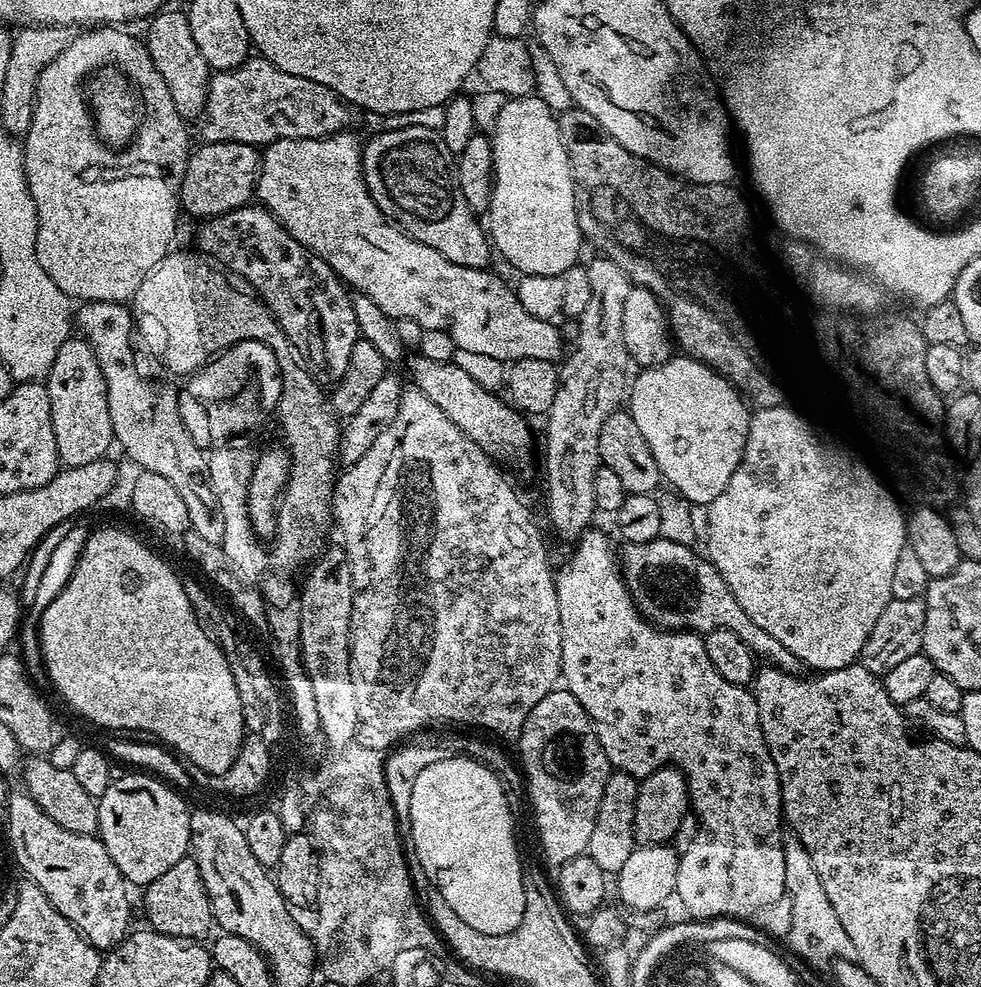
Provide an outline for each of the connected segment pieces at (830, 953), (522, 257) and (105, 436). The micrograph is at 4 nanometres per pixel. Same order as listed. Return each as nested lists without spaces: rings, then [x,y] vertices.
[[[795,834],[784,837],[784,857],[786,858],[786,886],[782,898],[766,914],[758,920],[762,927],[776,940],[788,944],[788,948],[803,963],[816,966],[819,960],[855,961],[854,945],[842,922],[838,922],[838,914],[834,906],[830,906],[830,898],[826,898],[826,890],[818,878],[818,870],[814,870],[814,862],[810,862],[810,854],[802,846],[800,839]]]
[[[539,94],[505,99],[497,116],[492,141],[492,201],[486,213],[486,232],[500,252],[523,275],[561,276],[580,256],[582,237],[574,210],[574,182],[570,162],[558,134],[557,113]]]
[[[69,338],[62,342],[54,364],[46,377],[50,398],[50,418],[54,442],[64,468],[86,466],[101,459],[108,447],[113,447],[114,437],[110,410],[106,398],[104,375],[94,358],[94,350],[82,338]]]

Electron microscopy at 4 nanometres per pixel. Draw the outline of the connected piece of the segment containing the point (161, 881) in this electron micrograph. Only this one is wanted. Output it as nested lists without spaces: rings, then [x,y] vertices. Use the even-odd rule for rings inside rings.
[[[191,855],[183,856],[162,878],[154,878],[144,889],[144,912],[148,915],[147,927],[179,940],[203,941],[208,931],[213,931],[212,899],[206,894],[198,862]]]

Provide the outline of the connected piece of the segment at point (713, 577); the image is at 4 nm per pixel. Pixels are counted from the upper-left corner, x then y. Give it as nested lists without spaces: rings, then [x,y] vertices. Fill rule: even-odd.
[[[661,538],[649,544],[624,544],[622,550],[624,553],[621,551],[618,556],[620,575],[634,606],[649,624],[669,632],[707,634],[717,630],[730,631],[746,644],[757,661],[779,672],[787,672],[789,676],[801,675],[800,660],[794,658],[778,638],[750,622],[746,610],[738,606],[738,598],[734,598],[711,560],[703,555],[695,556],[691,547]]]

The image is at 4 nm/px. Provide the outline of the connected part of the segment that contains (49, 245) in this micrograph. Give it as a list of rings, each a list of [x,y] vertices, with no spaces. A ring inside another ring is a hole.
[[[92,26],[81,36],[73,35],[57,56],[49,62],[36,83],[36,101],[32,103],[32,121],[27,132],[22,136],[24,149],[24,173],[30,194],[34,198],[34,206],[38,214],[38,238],[36,253],[38,263],[46,274],[50,274],[50,282],[58,286],[76,302],[121,302],[131,301],[132,295],[142,286],[142,278],[162,262],[162,258],[173,247],[172,239],[176,236],[176,210],[181,207],[180,187],[190,153],[188,146],[188,128],[183,116],[178,114],[174,106],[174,98],[170,98],[170,90],[166,90],[166,82],[162,82],[162,74],[154,66],[148,53],[148,45],[130,33],[124,32],[120,26]]]

